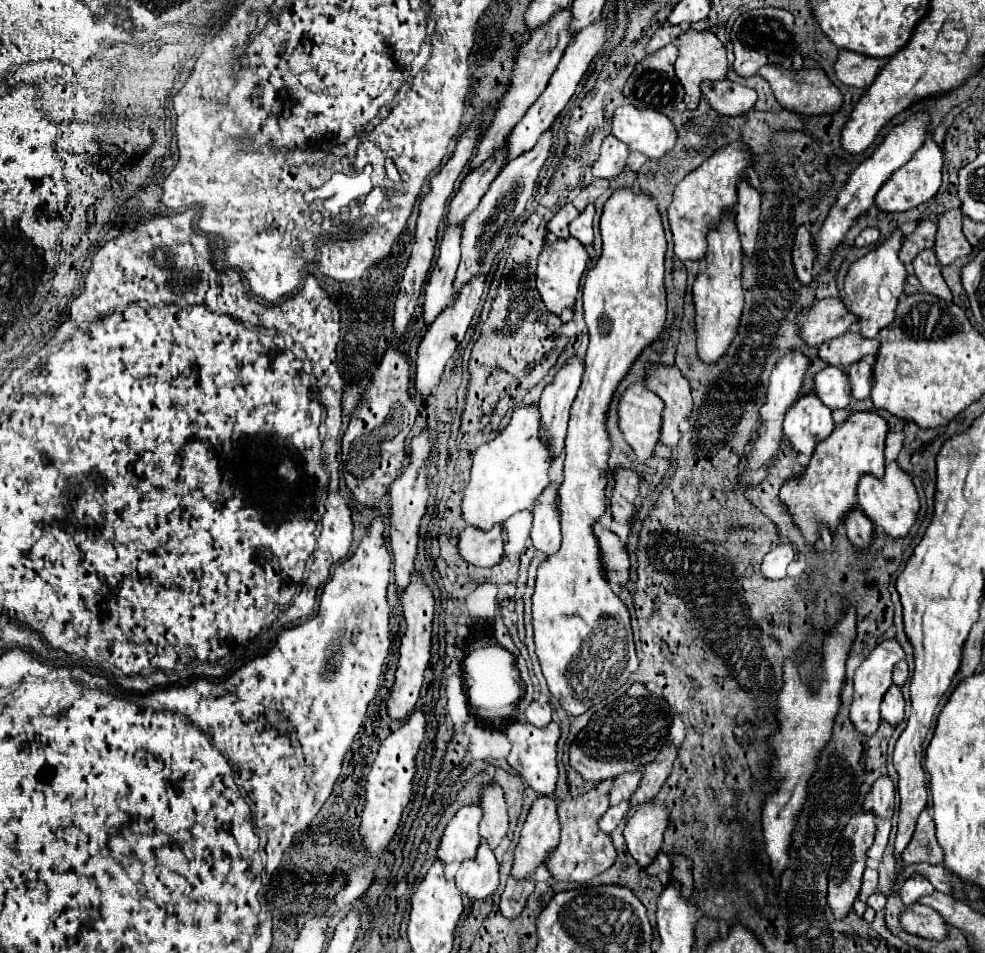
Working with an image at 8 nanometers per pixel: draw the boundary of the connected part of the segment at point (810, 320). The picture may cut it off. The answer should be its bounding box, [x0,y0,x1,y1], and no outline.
[799,297,859,347]

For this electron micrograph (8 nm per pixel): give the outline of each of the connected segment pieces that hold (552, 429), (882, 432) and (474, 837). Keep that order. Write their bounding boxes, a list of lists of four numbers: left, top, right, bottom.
[[541,355,585,455],[779,411,889,553],[437,805,483,863]]

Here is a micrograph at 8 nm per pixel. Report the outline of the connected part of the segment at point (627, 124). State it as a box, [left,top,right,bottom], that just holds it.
[613,105,677,159]

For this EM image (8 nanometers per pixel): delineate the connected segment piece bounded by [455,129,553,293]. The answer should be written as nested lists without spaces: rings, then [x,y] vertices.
[[[551,129],[541,135],[541,139],[535,143],[533,149],[521,153],[517,159],[511,159],[497,179],[491,183],[489,191],[483,195],[477,209],[465,219],[463,225],[463,241],[461,241],[461,263],[457,269],[455,279],[455,293],[461,289],[463,283],[467,283],[475,273],[487,273],[495,255],[507,241],[507,237],[513,231],[513,225],[519,215],[525,213],[525,205],[529,197],[535,191],[535,183],[539,177],[539,171],[545,167],[547,159],[551,157],[551,145],[553,145],[553,133]]]

